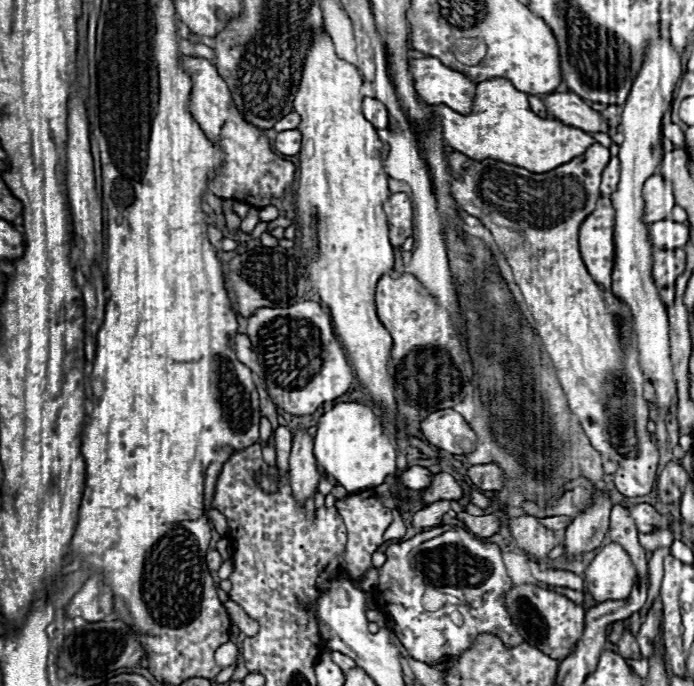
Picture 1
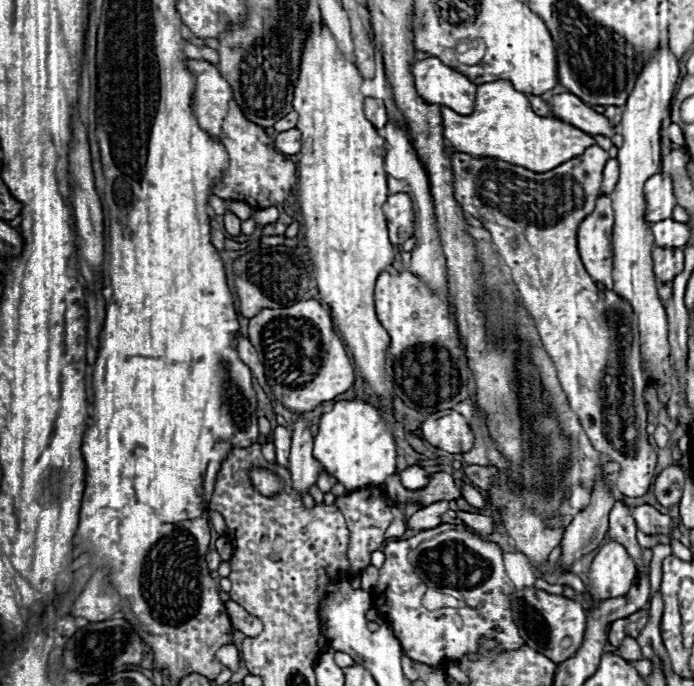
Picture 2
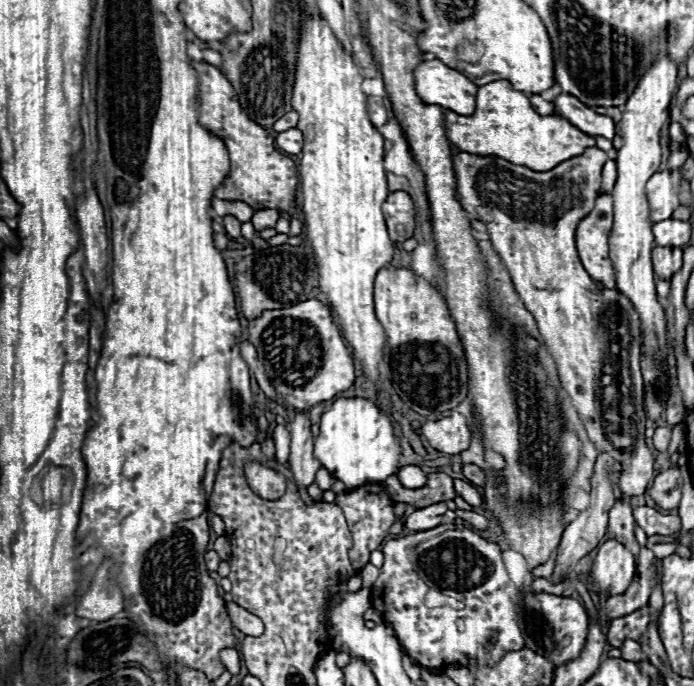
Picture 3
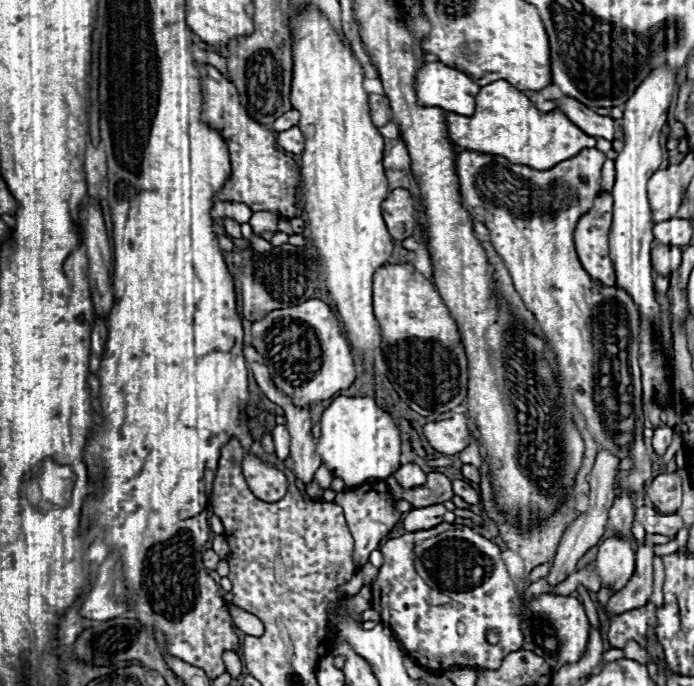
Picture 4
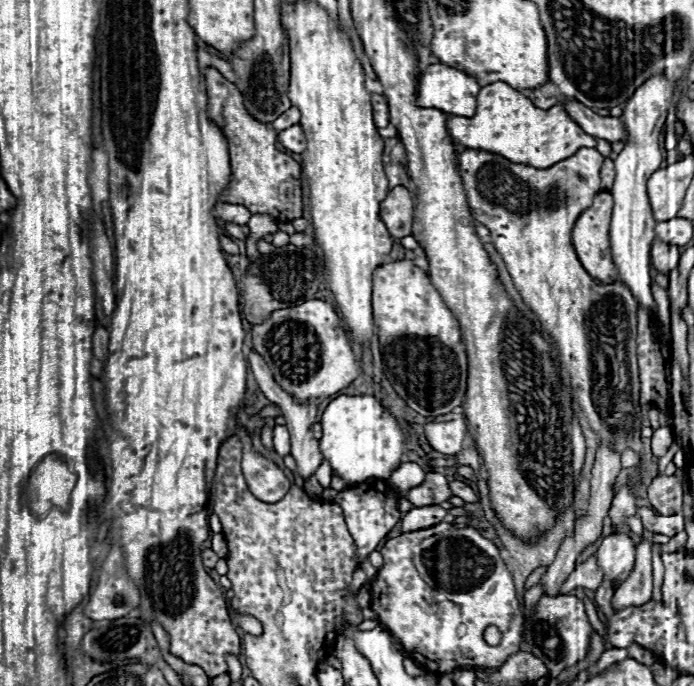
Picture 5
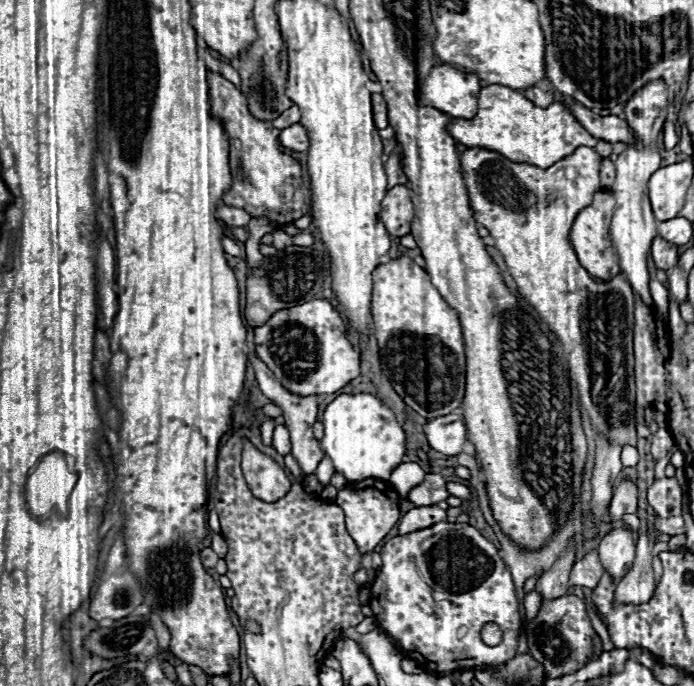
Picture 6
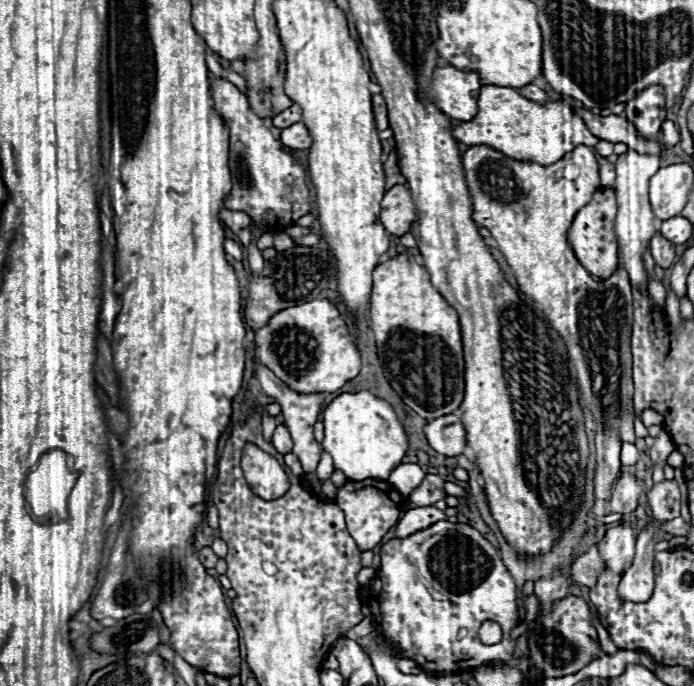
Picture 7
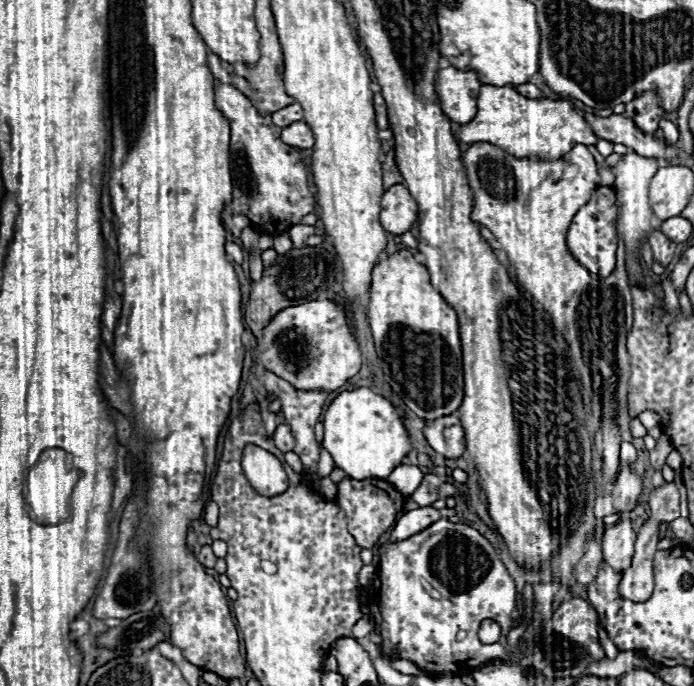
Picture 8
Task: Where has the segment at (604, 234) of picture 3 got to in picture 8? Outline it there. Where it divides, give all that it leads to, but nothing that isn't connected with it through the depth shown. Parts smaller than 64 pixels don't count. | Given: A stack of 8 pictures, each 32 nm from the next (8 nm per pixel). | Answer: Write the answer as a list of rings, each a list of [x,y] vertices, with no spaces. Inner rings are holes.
[[[600,186],[592,192],[592,198],[588,204],[584,204],[578,214],[574,216],[566,242],[572,252],[572,256],[592,274],[608,278],[614,268],[616,268],[616,214],[618,214],[618,204],[616,204],[616,192],[610,186]]]

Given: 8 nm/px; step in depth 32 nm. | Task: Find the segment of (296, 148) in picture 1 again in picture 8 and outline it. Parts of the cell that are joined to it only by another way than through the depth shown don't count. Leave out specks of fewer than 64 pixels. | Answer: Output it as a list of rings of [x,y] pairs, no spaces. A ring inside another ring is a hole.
[[[302,120],[282,128],[282,142],[292,148],[312,148],[314,146],[312,132],[306,126],[306,122],[302,122]]]

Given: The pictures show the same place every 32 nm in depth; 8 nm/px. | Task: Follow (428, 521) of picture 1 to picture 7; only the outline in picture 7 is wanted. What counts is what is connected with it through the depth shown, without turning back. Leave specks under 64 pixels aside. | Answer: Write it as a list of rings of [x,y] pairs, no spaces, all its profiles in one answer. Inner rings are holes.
[[[422,506],[422,508],[412,508],[408,510],[396,526],[396,536],[398,538],[406,538],[408,534],[414,534],[418,530],[430,528],[432,524],[436,524],[438,520],[446,520],[444,510],[436,508],[436,506]]]

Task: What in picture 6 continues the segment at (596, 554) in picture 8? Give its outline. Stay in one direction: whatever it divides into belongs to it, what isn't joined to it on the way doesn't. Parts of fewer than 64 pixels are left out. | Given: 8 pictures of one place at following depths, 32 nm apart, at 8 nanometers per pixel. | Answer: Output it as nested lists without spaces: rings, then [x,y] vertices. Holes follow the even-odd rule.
[[[596,550],[590,552],[586,558],[578,560],[570,572],[570,580],[568,580],[568,588],[572,586],[584,586],[584,588],[596,588],[600,578],[604,574],[604,568],[598,560],[598,554]]]

